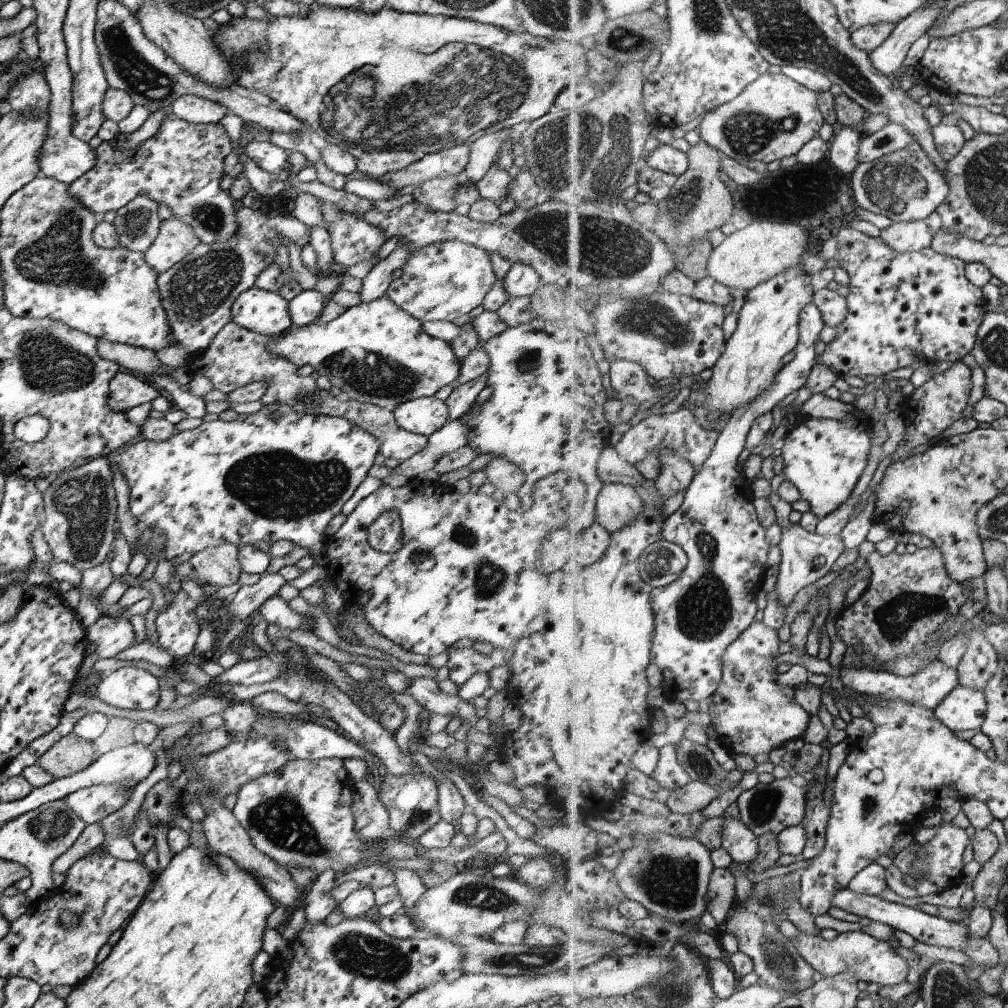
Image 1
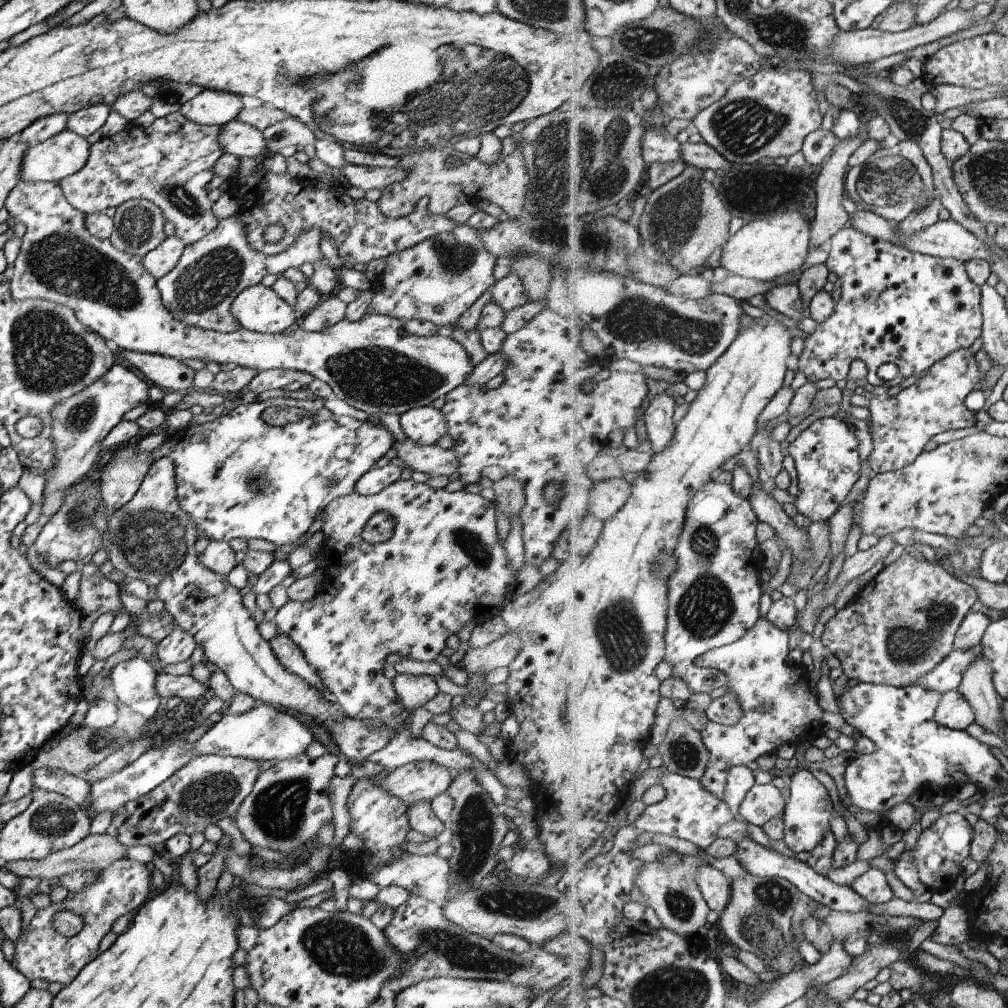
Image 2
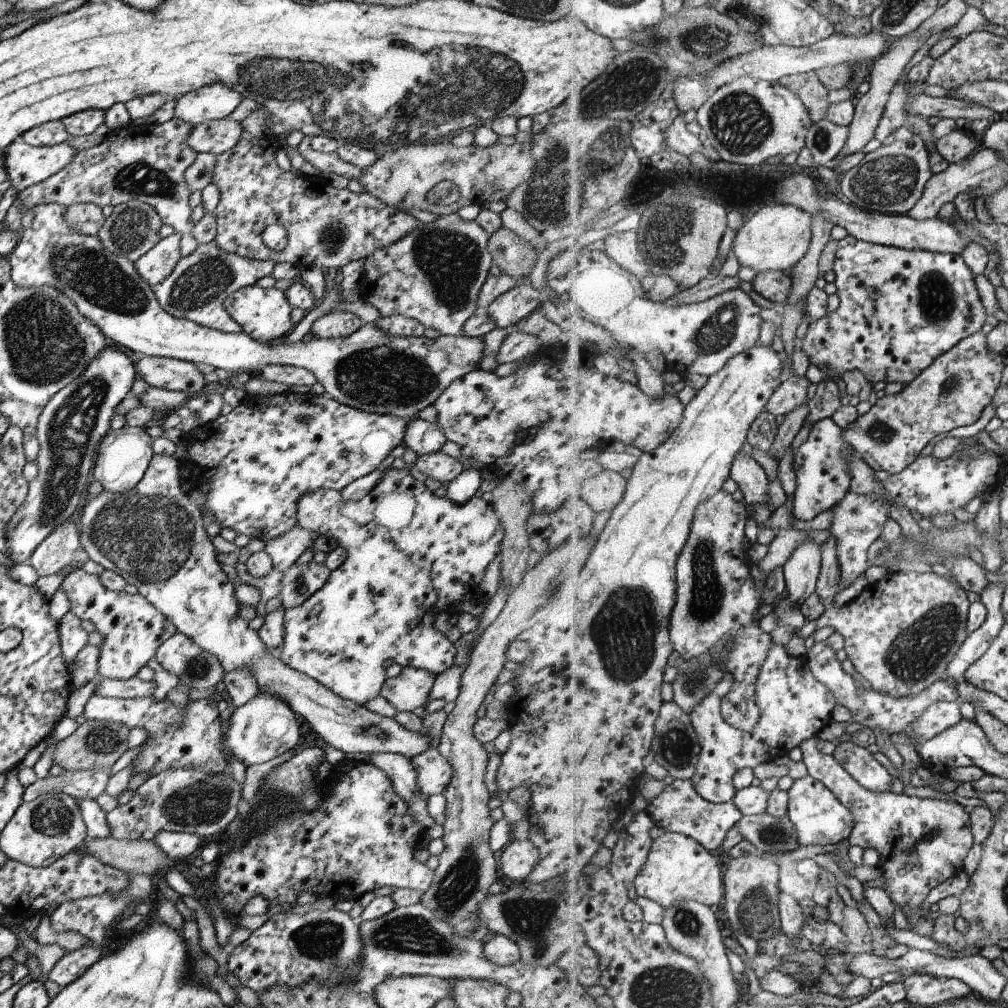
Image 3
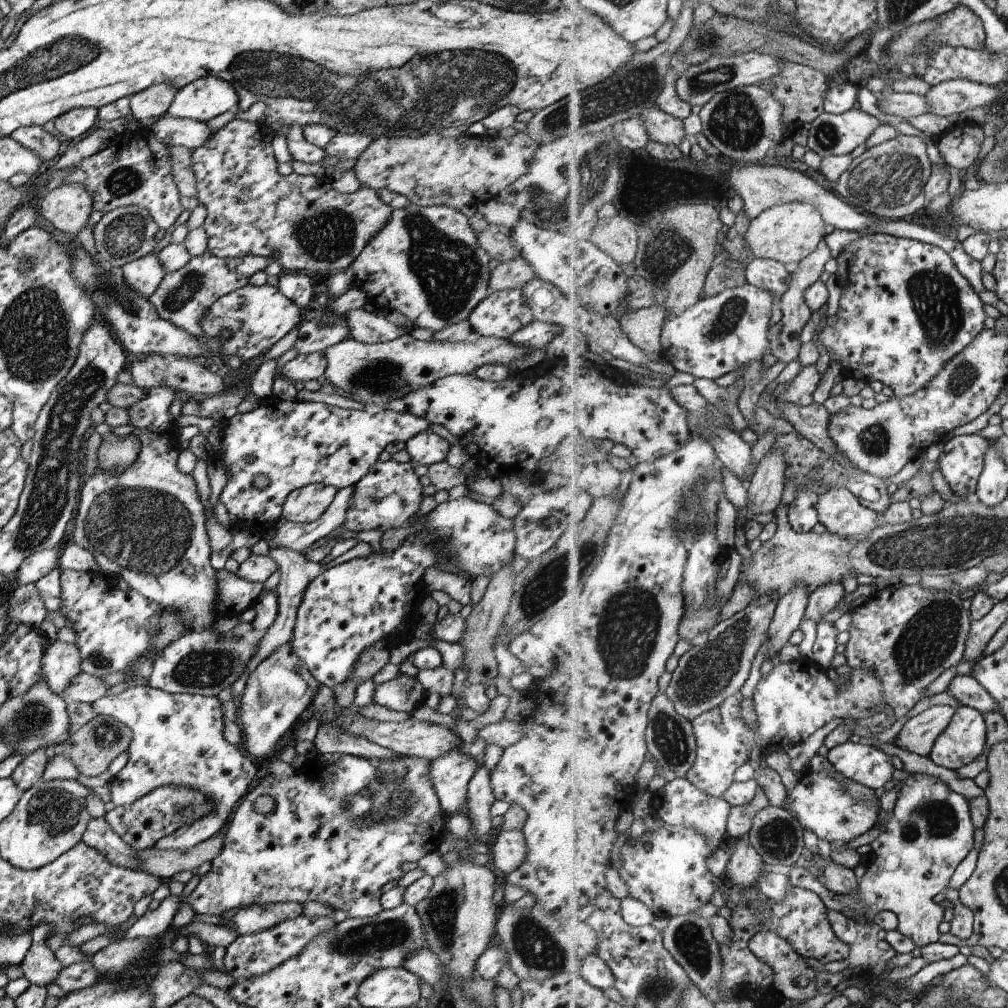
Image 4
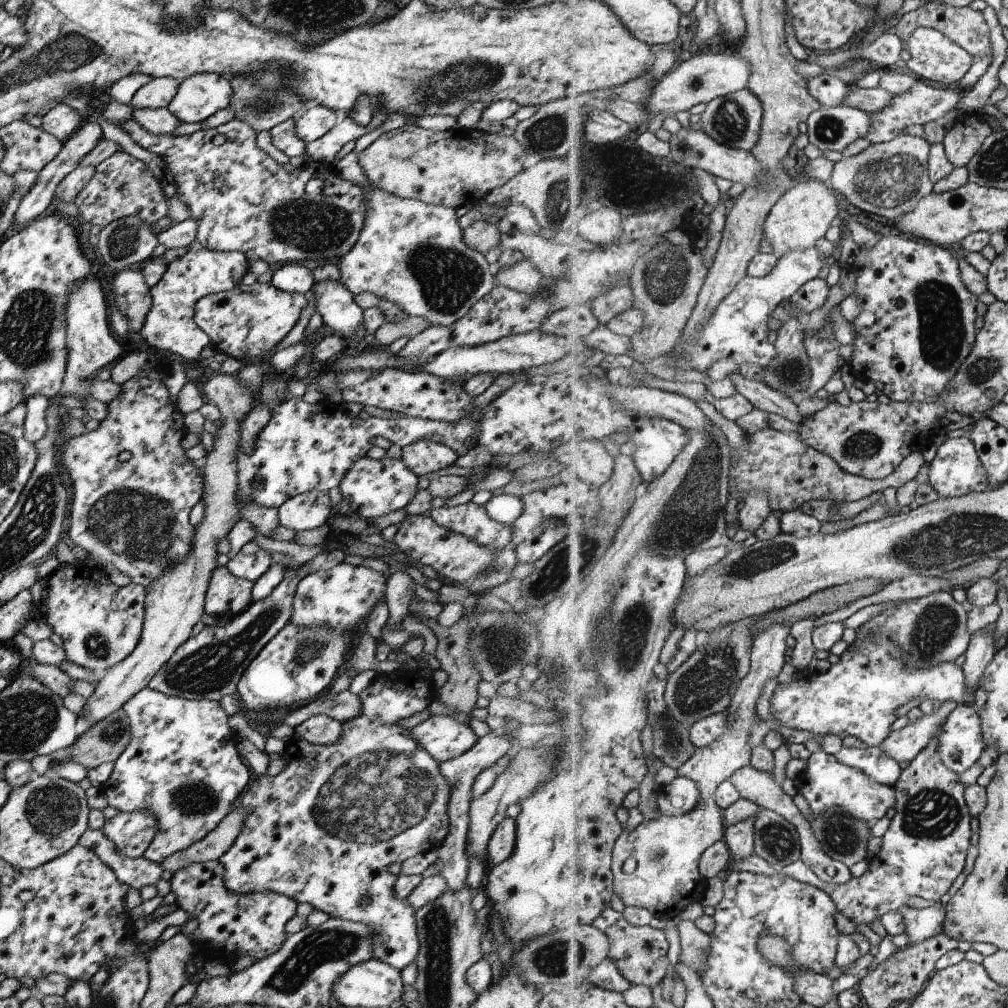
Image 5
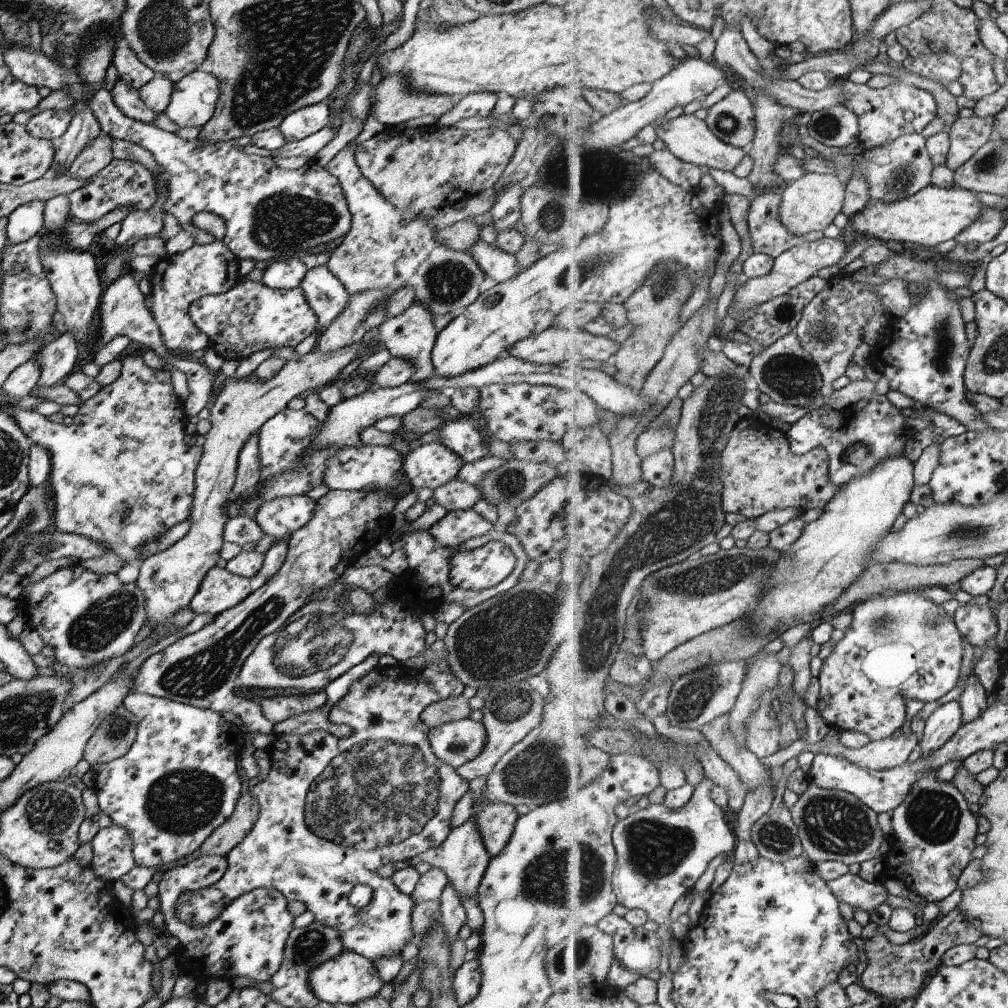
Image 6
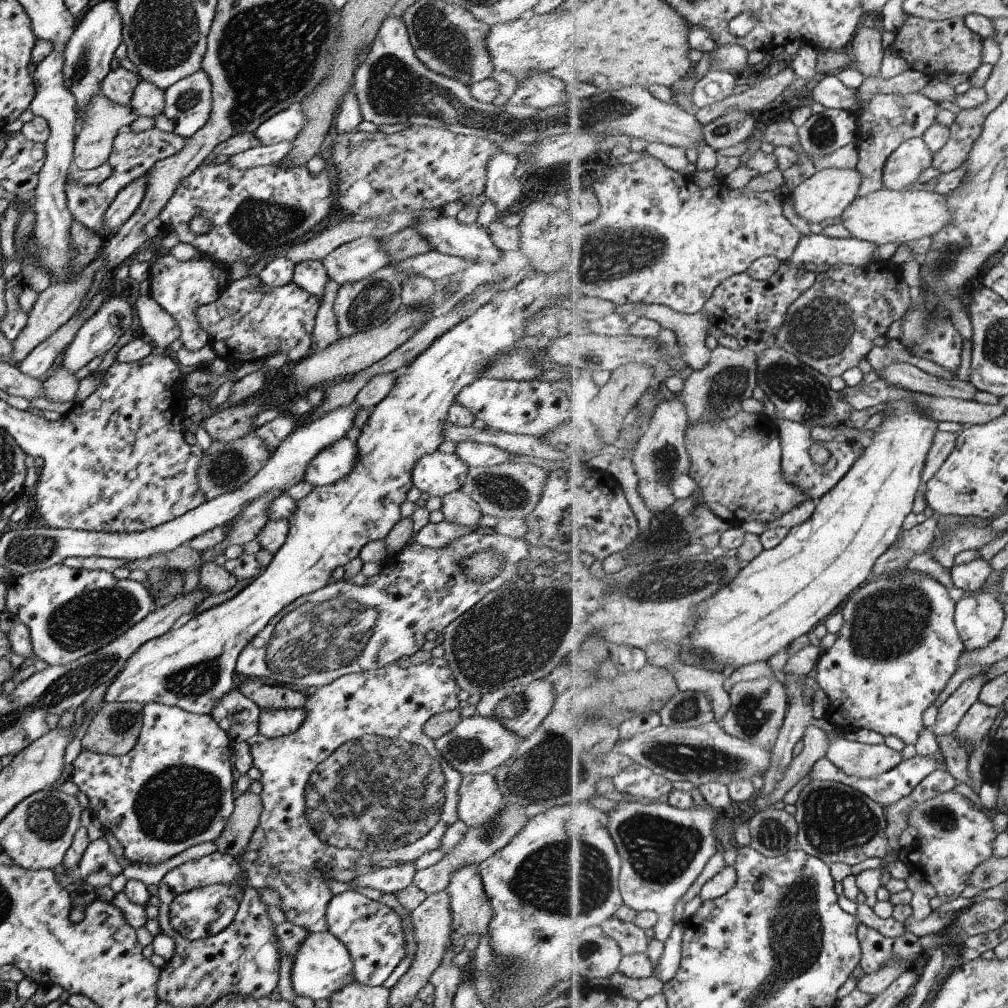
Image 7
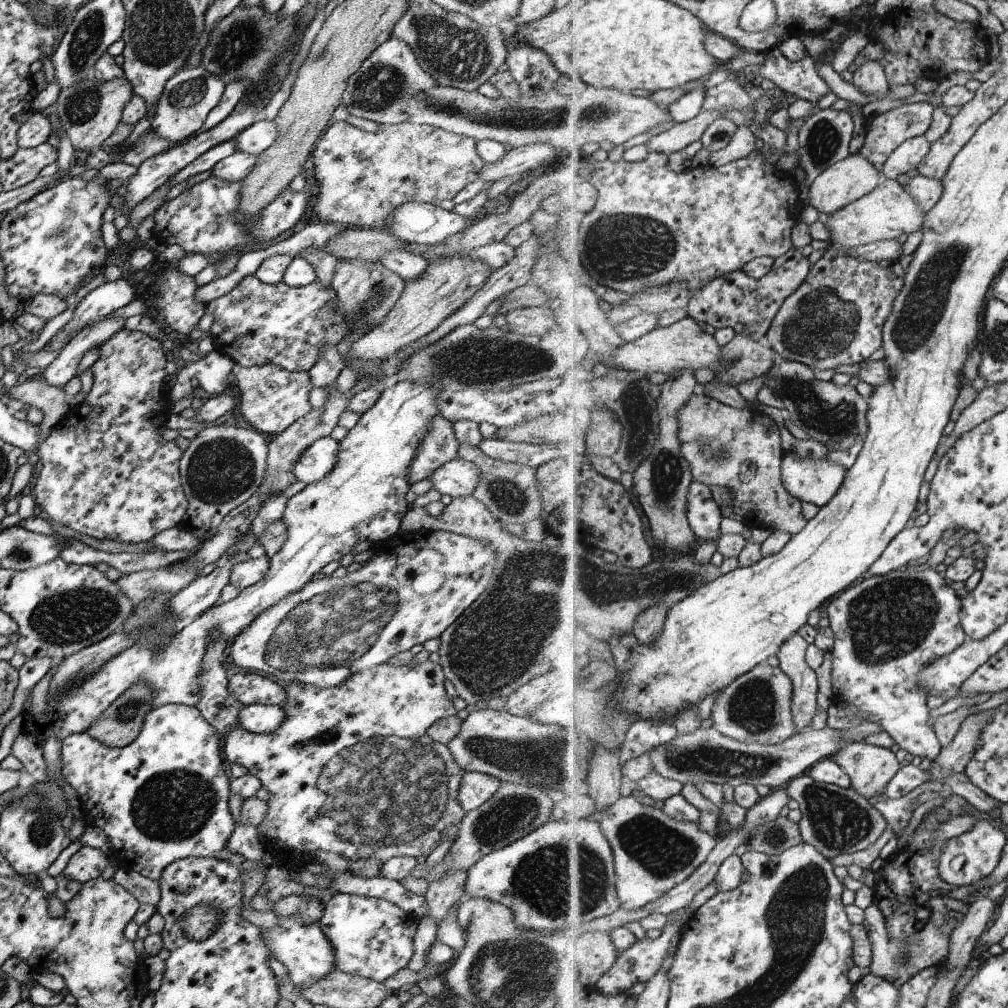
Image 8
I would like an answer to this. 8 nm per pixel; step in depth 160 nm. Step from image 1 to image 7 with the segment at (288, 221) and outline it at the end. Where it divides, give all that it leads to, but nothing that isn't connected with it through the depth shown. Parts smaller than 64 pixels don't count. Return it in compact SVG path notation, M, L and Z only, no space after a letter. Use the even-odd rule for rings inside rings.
M167 254L148 266L147 279L148 295L177 323L182 347L189 352L197 352L210 342L209 336L199 326L194 310L198 306L213 302L227 288L230 280L227 265L213 261L203 254L198 254L188 261L178 261L173 255Z

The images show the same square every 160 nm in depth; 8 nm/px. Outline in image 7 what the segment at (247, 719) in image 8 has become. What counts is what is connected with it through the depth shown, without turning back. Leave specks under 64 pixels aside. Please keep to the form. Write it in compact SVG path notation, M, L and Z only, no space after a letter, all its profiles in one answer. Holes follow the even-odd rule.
M303 708L260 709L257 717L257 733L270 739L289 734L297 730L305 715Z

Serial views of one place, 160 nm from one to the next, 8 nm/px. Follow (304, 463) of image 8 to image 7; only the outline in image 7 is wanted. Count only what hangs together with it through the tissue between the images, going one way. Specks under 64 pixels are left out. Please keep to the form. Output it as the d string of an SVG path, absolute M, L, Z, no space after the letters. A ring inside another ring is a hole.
M341 437L328 447L322 448L308 462L302 480L313 487L330 485L338 478L348 475L356 460L356 444Z

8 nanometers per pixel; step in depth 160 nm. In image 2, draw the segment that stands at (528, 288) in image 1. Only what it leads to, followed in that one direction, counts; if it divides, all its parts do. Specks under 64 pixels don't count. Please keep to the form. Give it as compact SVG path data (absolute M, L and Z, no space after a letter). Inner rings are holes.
M511 272L494 282L490 295L491 302L495 303L503 312L519 308L528 302L528 296L519 277Z

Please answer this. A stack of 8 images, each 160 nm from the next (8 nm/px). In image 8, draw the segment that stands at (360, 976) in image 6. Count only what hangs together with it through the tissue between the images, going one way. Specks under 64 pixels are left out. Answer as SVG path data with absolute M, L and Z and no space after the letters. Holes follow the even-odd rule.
M277 916L279 924L264 930L261 935L263 943L269 950L270 958L279 961L287 969L287 977L293 983L295 991L307 988L315 980L321 980L323 976L335 970L333 948L329 940L325 938L317 923L303 924L300 920L281 918Z

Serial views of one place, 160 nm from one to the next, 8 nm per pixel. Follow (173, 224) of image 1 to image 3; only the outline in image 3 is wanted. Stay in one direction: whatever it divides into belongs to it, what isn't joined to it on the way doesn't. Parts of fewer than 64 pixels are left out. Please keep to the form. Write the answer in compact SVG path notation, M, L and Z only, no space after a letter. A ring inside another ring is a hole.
M173 233L157 241L144 255L134 260L133 266L137 274L151 288L161 282L173 270L177 260L180 259L178 242L180 234Z

